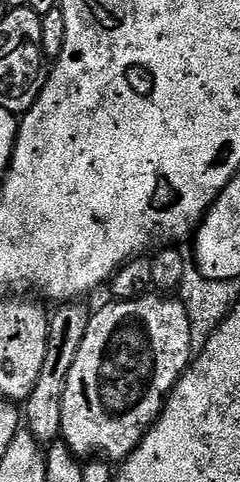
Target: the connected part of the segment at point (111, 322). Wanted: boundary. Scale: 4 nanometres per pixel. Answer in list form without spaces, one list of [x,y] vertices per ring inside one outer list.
[[[154,292],[145,298],[134,298],[131,302],[110,300],[107,306],[91,313],[63,396],[60,438],[70,446],[73,454],[82,460],[101,456],[118,464],[142,443],[142,438],[160,416],[175,384],[181,380],[192,361],[192,333],[189,326],[189,312],[181,300],[174,296],[159,296]]]

